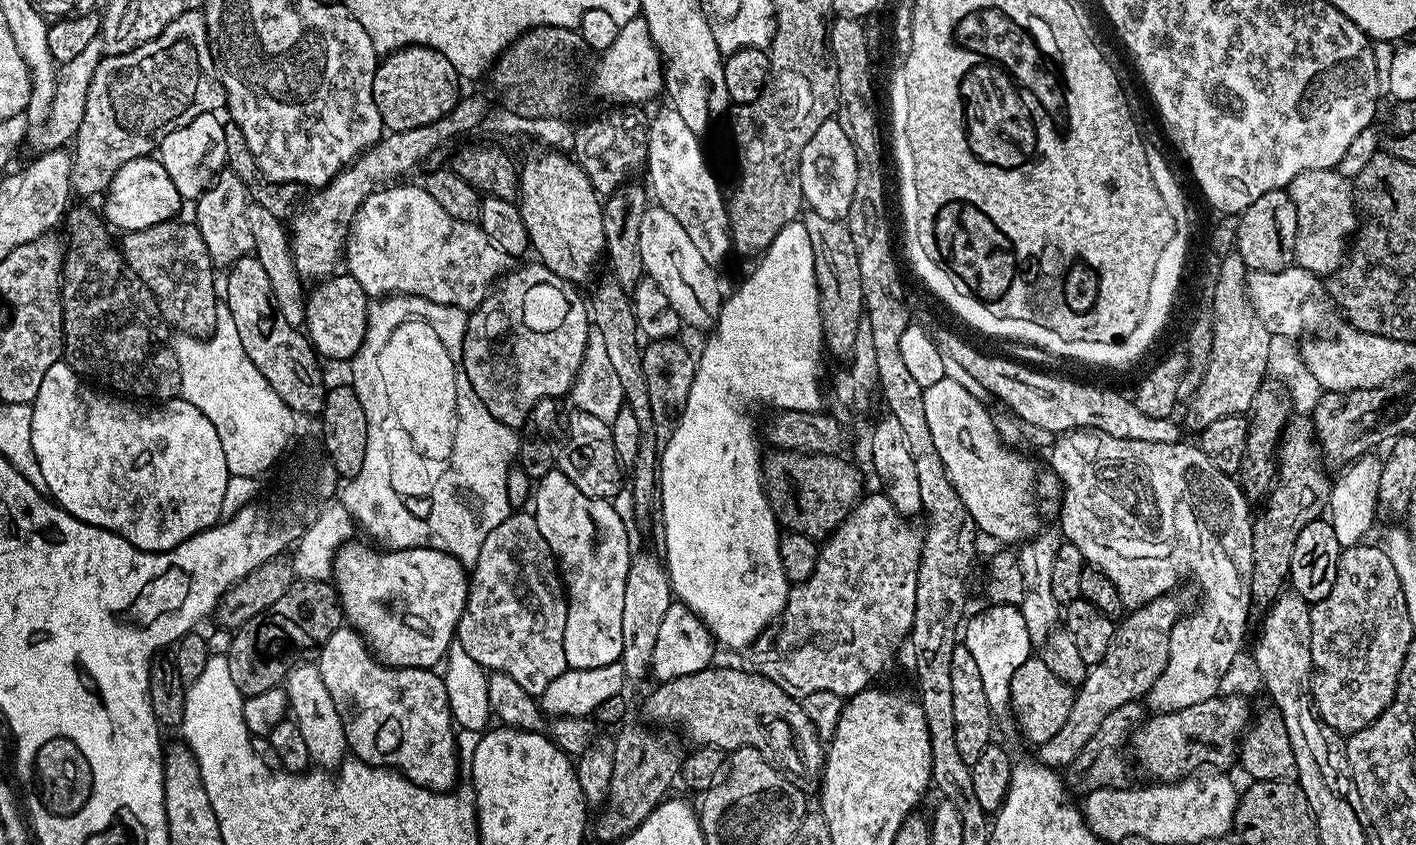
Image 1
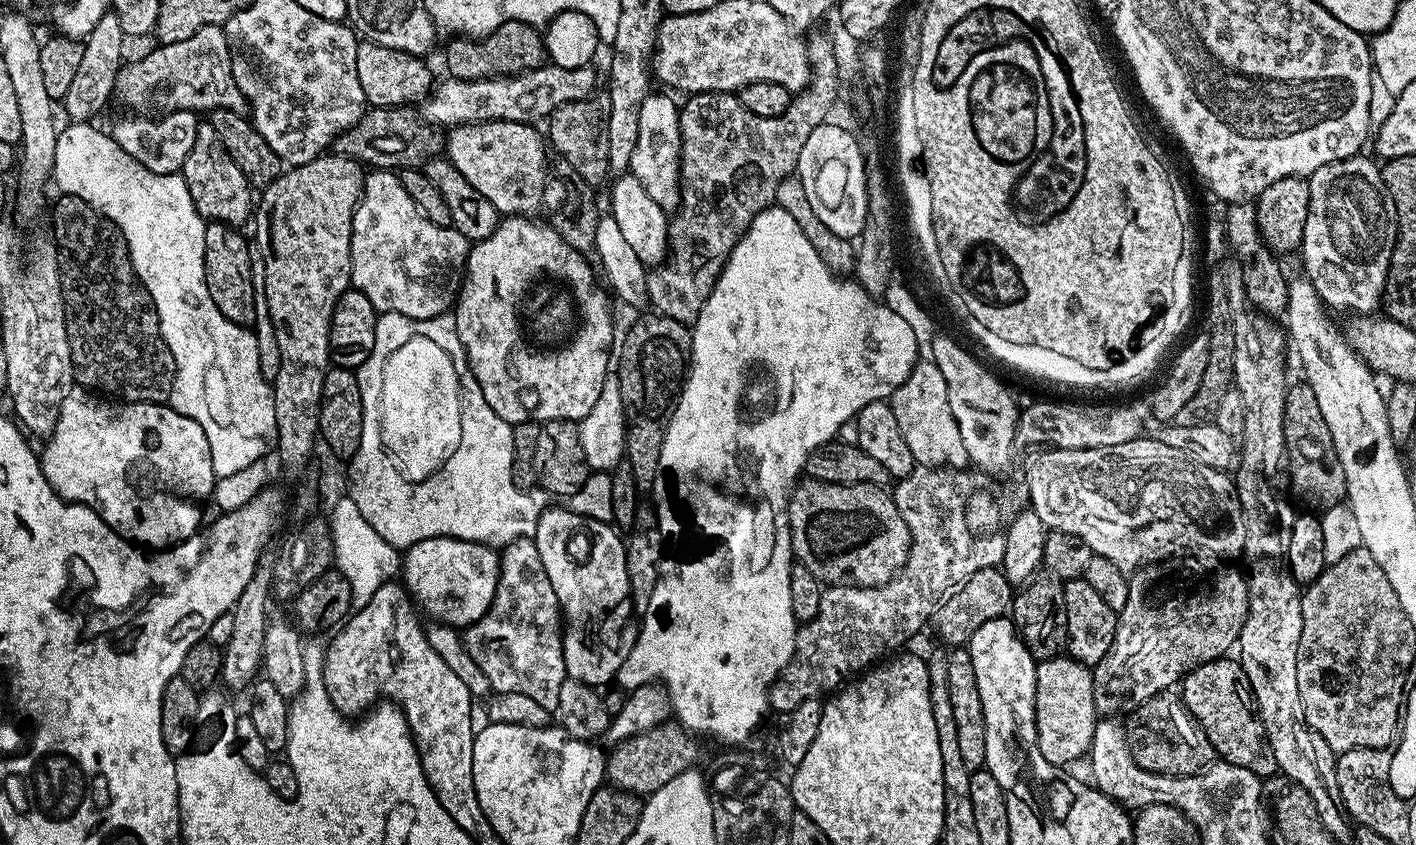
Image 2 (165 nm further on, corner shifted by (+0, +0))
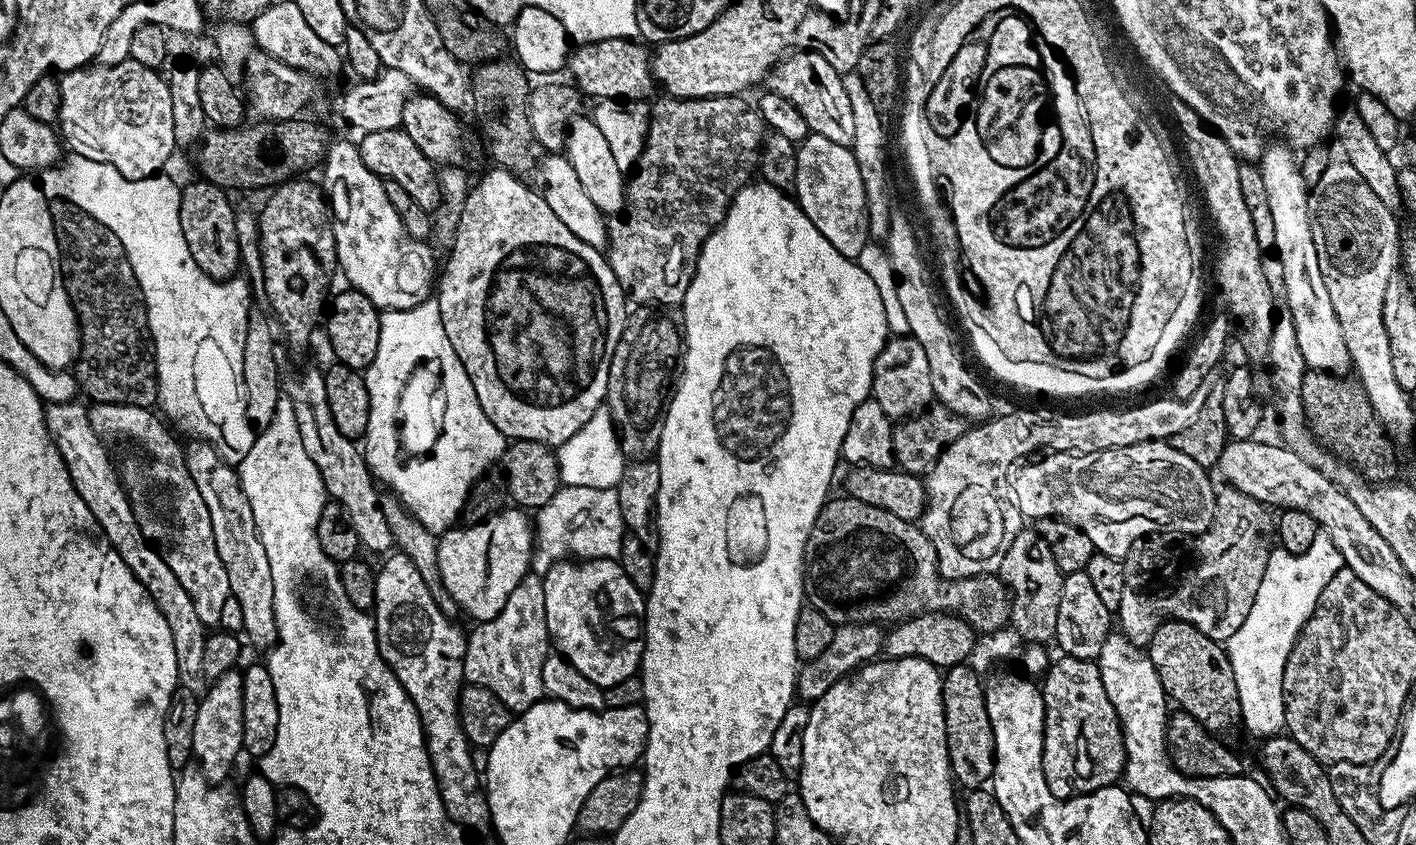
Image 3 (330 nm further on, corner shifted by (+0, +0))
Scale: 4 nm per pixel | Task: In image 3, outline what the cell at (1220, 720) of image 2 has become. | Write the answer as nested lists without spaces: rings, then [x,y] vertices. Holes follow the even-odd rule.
[[[1166,620],[1154,630],[1146,655],[1151,658],[1154,670],[1158,670],[1165,693],[1170,694],[1175,703],[1177,700],[1180,703],[1177,705],[1189,712],[1207,732],[1224,734],[1220,732],[1241,723],[1238,686],[1223,643],[1211,640],[1190,622]]]

